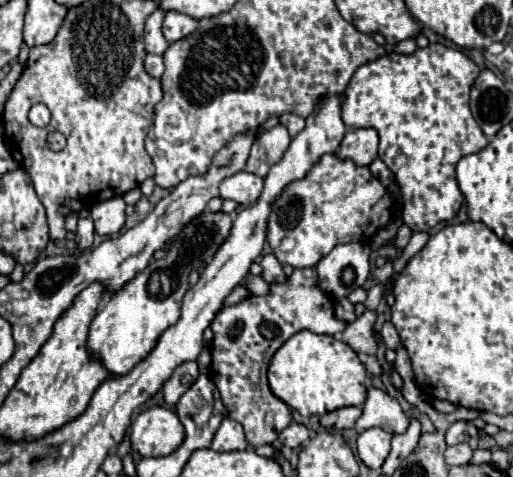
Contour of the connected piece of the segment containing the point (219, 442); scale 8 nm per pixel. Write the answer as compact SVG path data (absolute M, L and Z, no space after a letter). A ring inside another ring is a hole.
M223 418L211 442L211 450L231 452L231 450L245 450L245 448L247 448L247 440L245 440L243 426L231 418Z

